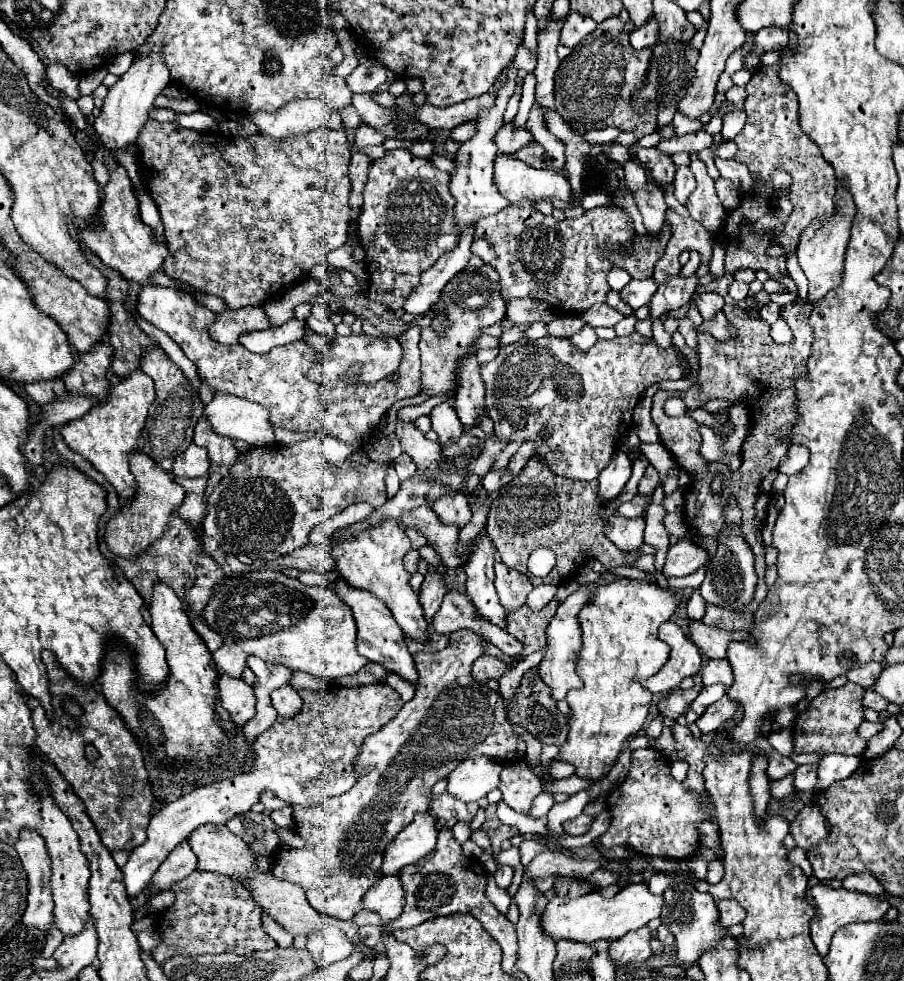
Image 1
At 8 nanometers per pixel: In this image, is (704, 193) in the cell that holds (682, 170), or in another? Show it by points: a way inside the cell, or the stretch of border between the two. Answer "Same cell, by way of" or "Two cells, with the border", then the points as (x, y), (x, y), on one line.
Two cells, with the border (686, 206), (689, 195), (696, 189), (696, 179), (690, 165)

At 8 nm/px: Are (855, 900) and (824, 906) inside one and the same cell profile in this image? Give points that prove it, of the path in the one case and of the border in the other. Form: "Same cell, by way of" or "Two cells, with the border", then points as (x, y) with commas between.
Same cell, by way of (839, 905)

